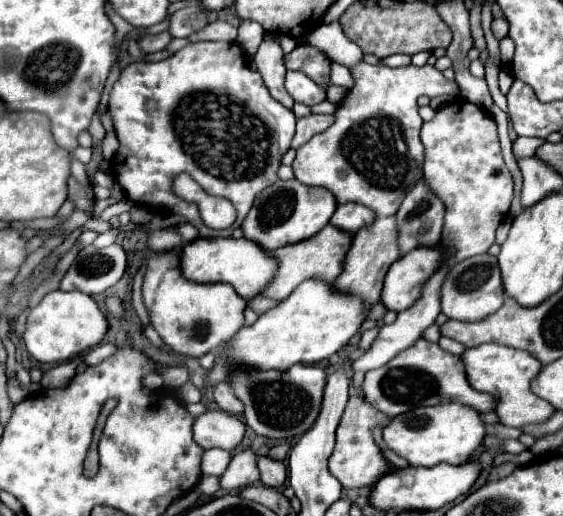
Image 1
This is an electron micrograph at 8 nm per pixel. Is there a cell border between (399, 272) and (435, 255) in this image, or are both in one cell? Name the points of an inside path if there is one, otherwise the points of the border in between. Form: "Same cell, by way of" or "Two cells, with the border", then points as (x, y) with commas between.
Same cell, by way of (416, 261)

